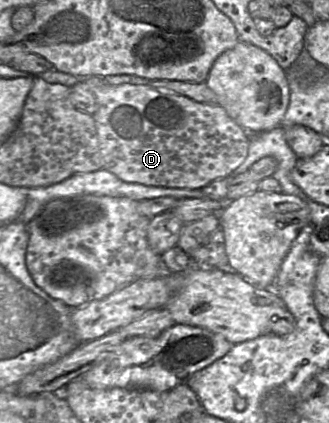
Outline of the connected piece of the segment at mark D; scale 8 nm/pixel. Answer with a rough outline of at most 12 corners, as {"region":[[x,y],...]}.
{"region":[[84,81],[103,168],[201,189],[250,136],[221,105]]}

